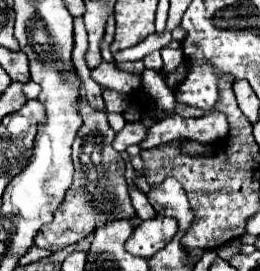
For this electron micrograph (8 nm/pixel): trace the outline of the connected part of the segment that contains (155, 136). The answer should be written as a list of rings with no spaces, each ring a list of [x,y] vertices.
[[[210,113],[200,119],[184,119],[180,115],[170,115],[158,119],[140,143],[142,149],[152,149],[174,139],[188,139],[198,143],[214,143],[228,135],[228,121],[222,113]]]

